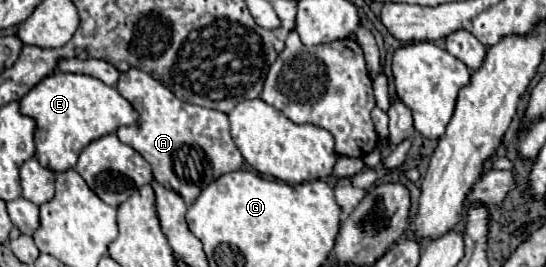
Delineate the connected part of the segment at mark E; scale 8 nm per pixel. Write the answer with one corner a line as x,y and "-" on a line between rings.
55,72
43,78
21,98
19,104
21,114
37,120
35,156
39,158
39,164
51,172
67,172
69,168
75,168
81,150
89,142
113,134
119,126
133,124
139,118
137,110
117,92
117,88
103,84
93,76
69,72

